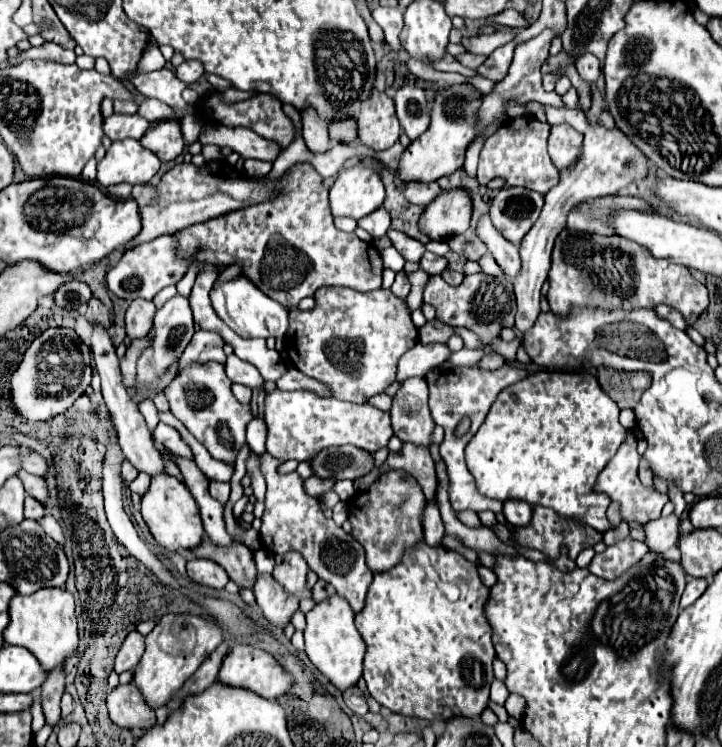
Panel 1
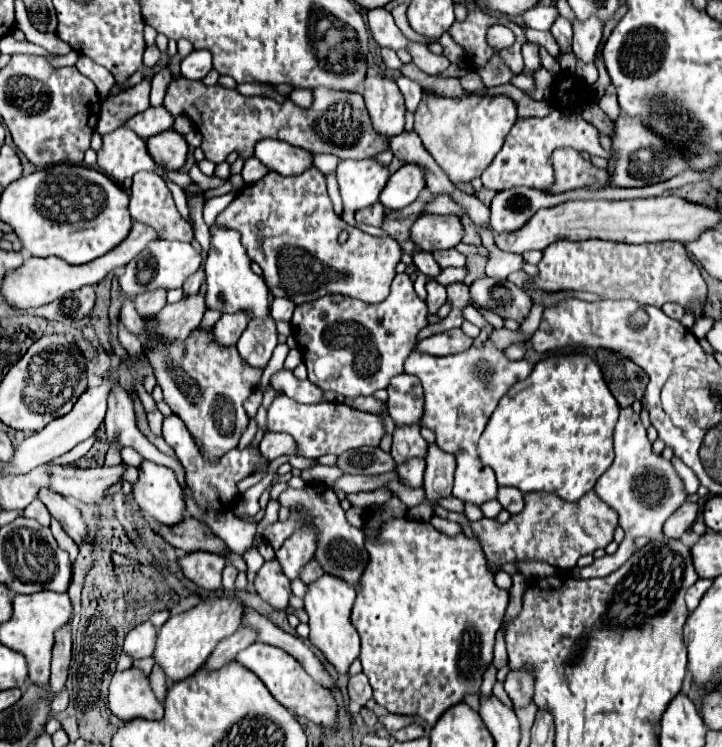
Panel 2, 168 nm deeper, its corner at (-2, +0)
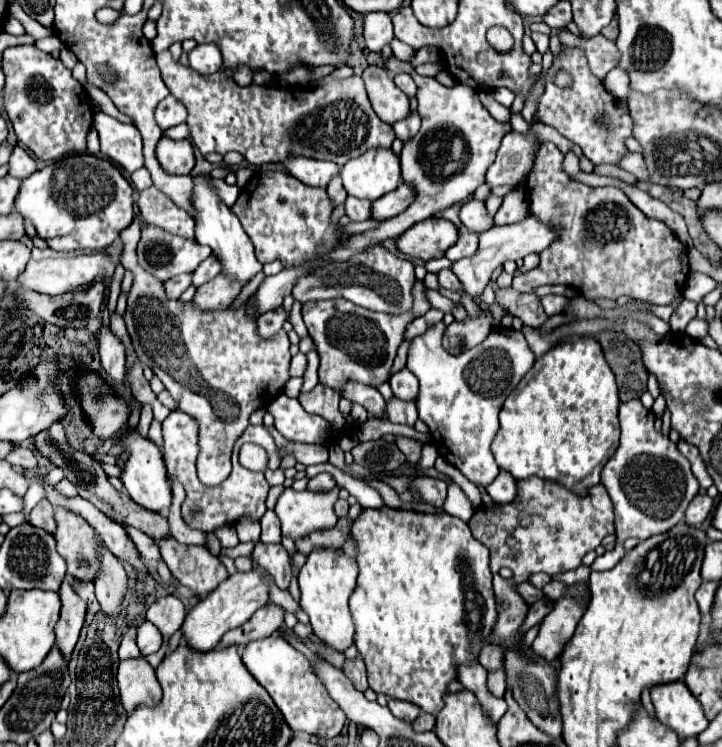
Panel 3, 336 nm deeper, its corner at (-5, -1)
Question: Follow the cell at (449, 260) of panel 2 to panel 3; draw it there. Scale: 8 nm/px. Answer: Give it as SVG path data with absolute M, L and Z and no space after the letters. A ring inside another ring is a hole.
M469 232L469 234L463 234L463 236L459 236L457 244L453 244L453 246L445 252L445 256L447 256L451 262L457 262L457 260L461 260L461 258L467 258L467 256L475 254L477 244L479 244L477 234L471 234L471 232Z

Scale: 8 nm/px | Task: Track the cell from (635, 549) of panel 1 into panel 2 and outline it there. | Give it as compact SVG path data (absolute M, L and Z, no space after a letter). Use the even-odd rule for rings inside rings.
M632 407L620 409L620 419L614 429L614 465L600 477L594 491L600 499L604 499L612 509L620 515L620 527L624 529L624 539L618 545L614 555L604 555L596 559L588 567L574 567L572 577L592 579L604 577L616 571L622 563L626 563L634 553L634 539L642 537L644 533L662 533L664 521L686 501L688 493L684 493L684 483L676 477L672 463L666 461L662 455L654 455L652 443L646 437L646 429L640 421L640 415L632 411Z

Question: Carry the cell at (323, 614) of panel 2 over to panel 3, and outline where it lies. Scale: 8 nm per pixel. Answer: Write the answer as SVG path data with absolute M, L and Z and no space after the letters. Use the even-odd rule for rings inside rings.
M313 550L299 572L301 608L309 614L315 636L337 652L345 652L353 644L353 622L349 614L349 596L355 590L357 566L351 558L343 558L339 550Z

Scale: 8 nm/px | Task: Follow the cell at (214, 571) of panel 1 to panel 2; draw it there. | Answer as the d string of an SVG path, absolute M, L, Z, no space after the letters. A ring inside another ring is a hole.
M206 551L186 553L178 557L178 565L184 577L196 583L198 587L208 591L222 589L222 569L226 565L226 559L222 555L206 553Z

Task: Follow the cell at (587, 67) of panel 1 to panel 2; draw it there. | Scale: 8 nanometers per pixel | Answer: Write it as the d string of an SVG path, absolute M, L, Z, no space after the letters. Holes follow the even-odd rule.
M588 17L588 21L572 21L574 27L574 55L584 63L592 63L598 43L602 39L604 23L598 17Z

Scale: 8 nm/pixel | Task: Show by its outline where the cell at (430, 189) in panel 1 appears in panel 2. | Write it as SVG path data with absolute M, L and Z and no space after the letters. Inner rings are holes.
M440 195L434 203L430 203L426 207L426 213L438 213L438 215L458 215L464 217L464 209L460 209L460 205L456 205L456 201L452 201L452 197L448 195Z

